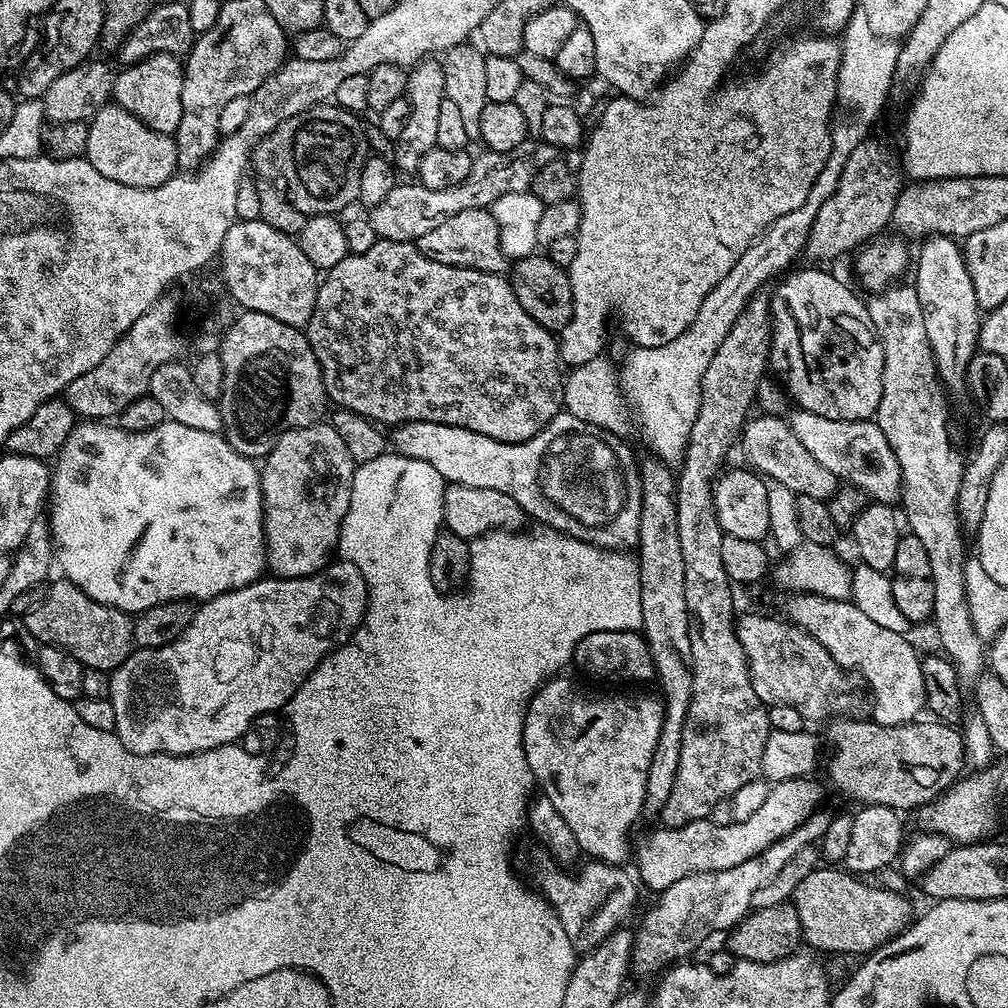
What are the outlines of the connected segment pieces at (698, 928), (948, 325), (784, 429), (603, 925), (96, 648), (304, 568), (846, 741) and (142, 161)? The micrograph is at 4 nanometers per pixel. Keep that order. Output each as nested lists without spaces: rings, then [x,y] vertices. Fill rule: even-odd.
[[[817,810],[806,822],[784,835],[766,850],[731,867],[728,871],[694,872],[674,882],[658,897],[658,902],[645,914],[633,937],[633,969],[640,974],[663,971],[670,965],[685,959],[712,932],[729,931],[748,915],[752,908],[755,891],[776,878],[782,867],[795,854],[818,844],[830,827],[833,813]]]
[[[930,236],[923,241],[920,257],[915,257],[914,287],[922,302],[922,318],[926,318],[926,338],[934,354],[936,373],[949,393],[965,391],[968,364],[978,351],[982,309],[976,301],[974,282],[964,261],[963,247],[951,236]]]
[[[767,414],[757,417],[757,420],[749,419],[745,423],[742,433],[742,448],[744,444],[744,452],[749,460],[747,463],[759,475],[782,482],[797,496],[829,501],[838,487],[836,476],[830,474],[830,470],[826,470],[826,466],[822,466],[822,462],[818,462],[818,458],[814,458],[814,454],[810,454],[802,442],[798,442],[798,438],[794,438],[794,430],[788,425],[787,419]]]
[[[541,856],[541,860],[532,864],[531,883],[539,889],[562,922],[566,938],[570,938],[577,953],[592,952],[606,938],[610,938],[610,934],[617,931],[623,925],[620,923],[631,914],[632,907],[636,904],[636,888],[638,889],[633,873],[628,873],[627,867],[619,864],[599,862],[588,862],[581,872],[572,873],[572,870],[565,870],[557,864],[551,856]]]
[[[53,579],[47,585],[42,602],[23,617],[24,625],[36,639],[37,645],[53,644],[55,648],[66,650],[74,658],[78,658],[78,662],[85,668],[102,670],[109,674],[115,672],[134,651],[133,617],[127,612],[90,598],[72,580],[59,579]]]
[[[321,422],[311,424],[309,428],[295,428],[276,439],[276,445],[263,457],[260,468],[266,564],[273,577],[302,578],[323,572],[328,567],[340,542],[340,524],[350,506],[350,490],[356,470],[357,465],[352,463],[350,450],[346,450],[331,423]]]
[[[836,718],[829,723],[832,725],[828,728],[828,744],[832,747],[832,753],[828,756],[828,780],[842,795],[849,796],[852,800],[860,799],[861,801],[859,803],[861,805],[877,804],[878,806],[886,806],[887,808],[895,808],[897,810],[905,810],[904,808],[919,810],[921,806],[929,804],[929,802],[935,800],[937,796],[944,795],[953,784],[961,779],[962,773],[960,773],[960,771],[966,768],[966,749],[964,747],[964,737],[959,727],[945,724],[935,718],[927,718],[928,720],[920,718],[911,724],[899,724],[893,728],[890,726],[882,726],[871,718],[865,718],[865,720],[844,719],[848,718]]]
[[[109,102],[98,110],[98,114],[87,121],[88,141],[86,142],[86,159],[98,174],[106,174],[114,182],[122,182],[122,186],[135,188],[157,188],[162,186],[170,177],[177,175],[176,141],[167,132],[155,132],[146,126],[134,114],[121,108],[115,102]]]

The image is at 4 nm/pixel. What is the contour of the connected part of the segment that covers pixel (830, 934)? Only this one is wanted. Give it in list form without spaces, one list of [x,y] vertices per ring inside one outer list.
[[[820,866],[798,882],[790,903],[796,909],[803,943],[809,944],[809,949],[871,954],[912,923],[912,904],[902,893],[875,888],[864,880],[840,866]]]

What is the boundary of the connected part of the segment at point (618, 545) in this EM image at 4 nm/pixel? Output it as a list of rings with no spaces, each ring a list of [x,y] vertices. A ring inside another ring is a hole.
[[[561,410],[534,438],[517,444],[498,442],[474,434],[474,430],[438,422],[406,422],[395,425],[390,432],[391,447],[393,444],[399,455],[430,462],[448,484],[502,490],[502,494],[510,494],[510,498],[544,528],[564,532],[600,548],[628,550],[640,538],[640,464],[620,439],[617,433],[594,426],[567,410]]]

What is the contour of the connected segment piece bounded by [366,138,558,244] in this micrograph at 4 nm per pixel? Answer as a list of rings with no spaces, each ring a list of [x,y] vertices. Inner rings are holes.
[[[529,138],[522,142],[522,146],[514,146],[514,150],[509,152],[489,152],[487,150],[481,151],[481,156],[478,155],[472,161],[472,169],[470,174],[466,174],[466,178],[462,178],[462,182],[458,182],[458,186],[446,186],[446,190],[430,190],[426,186],[422,186],[419,182],[412,182],[412,184],[404,184],[404,182],[398,182],[394,186],[394,190],[390,190],[390,194],[386,194],[386,198],[382,198],[382,202],[371,205],[370,211],[367,213],[366,219],[370,222],[370,226],[374,226],[377,237],[381,240],[393,240],[394,242],[406,242],[407,244],[413,243],[418,238],[422,238],[422,234],[426,234],[429,230],[434,230],[434,226],[439,226],[441,222],[446,222],[446,218],[454,218],[454,214],[462,214],[462,210],[474,210],[475,208],[491,209],[494,202],[498,202],[498,198],[503,198],[506,194],[518,194],[519,192],[527,192],[534,181],[534,174],[538,170],[542,170],[544,166],[551,160],[557,159],[557,149],[552,148],[550,145],[544,143],[539,138]]]

